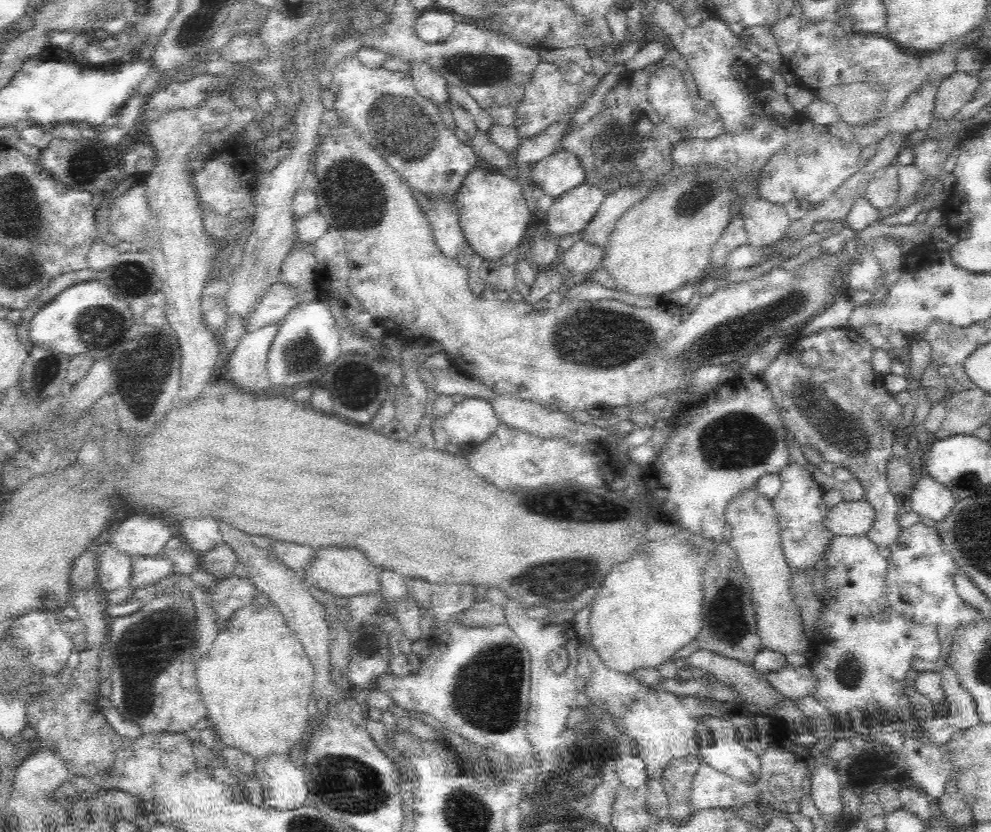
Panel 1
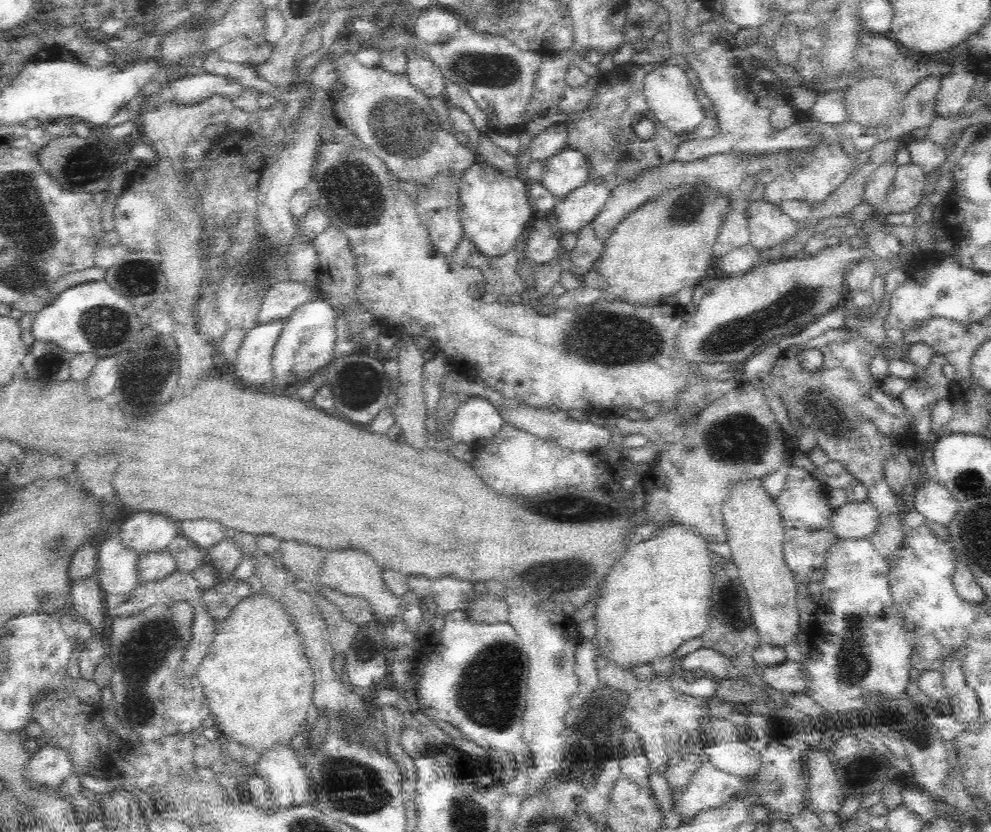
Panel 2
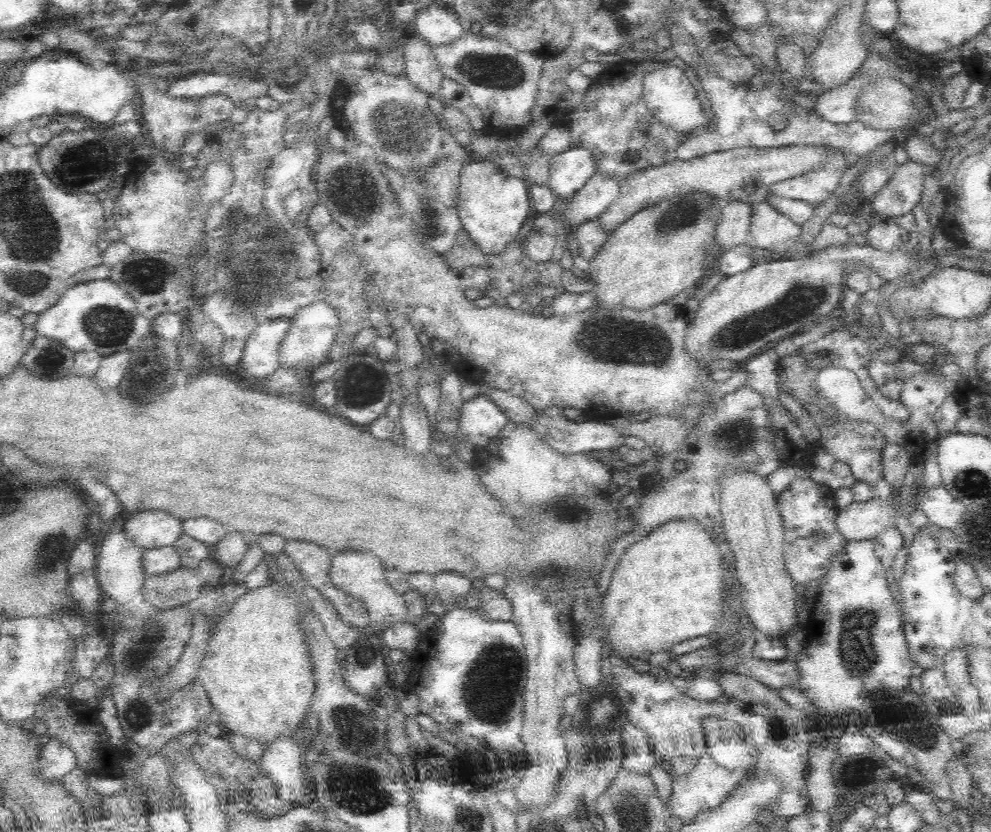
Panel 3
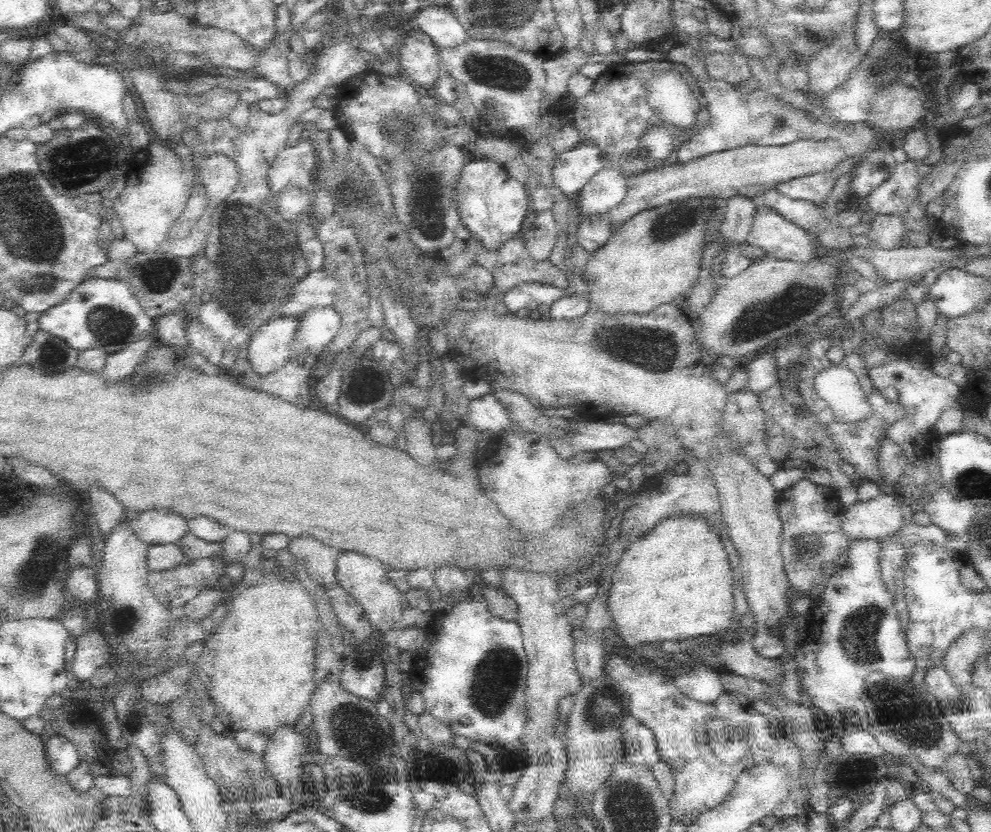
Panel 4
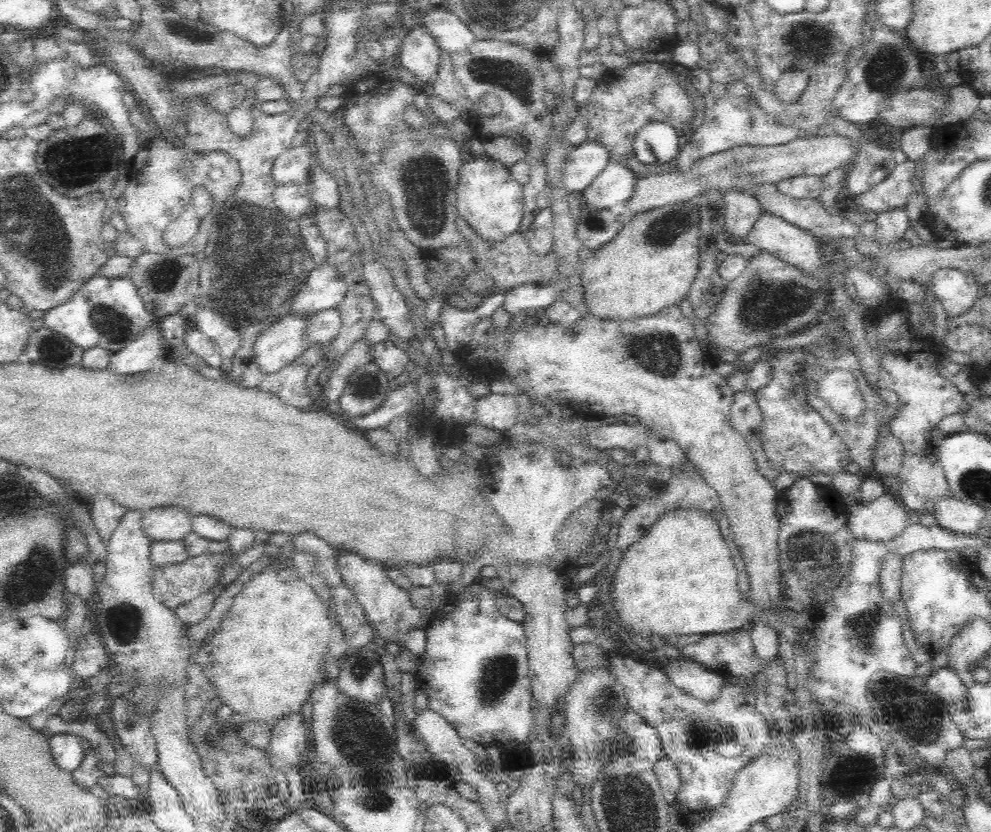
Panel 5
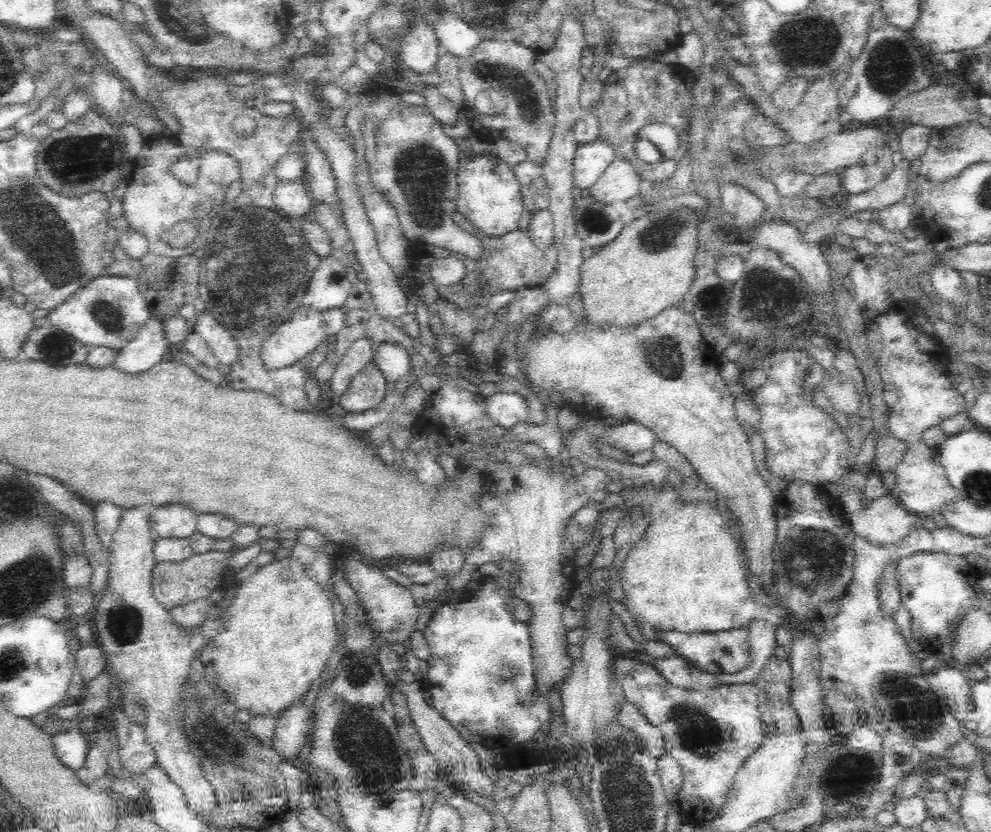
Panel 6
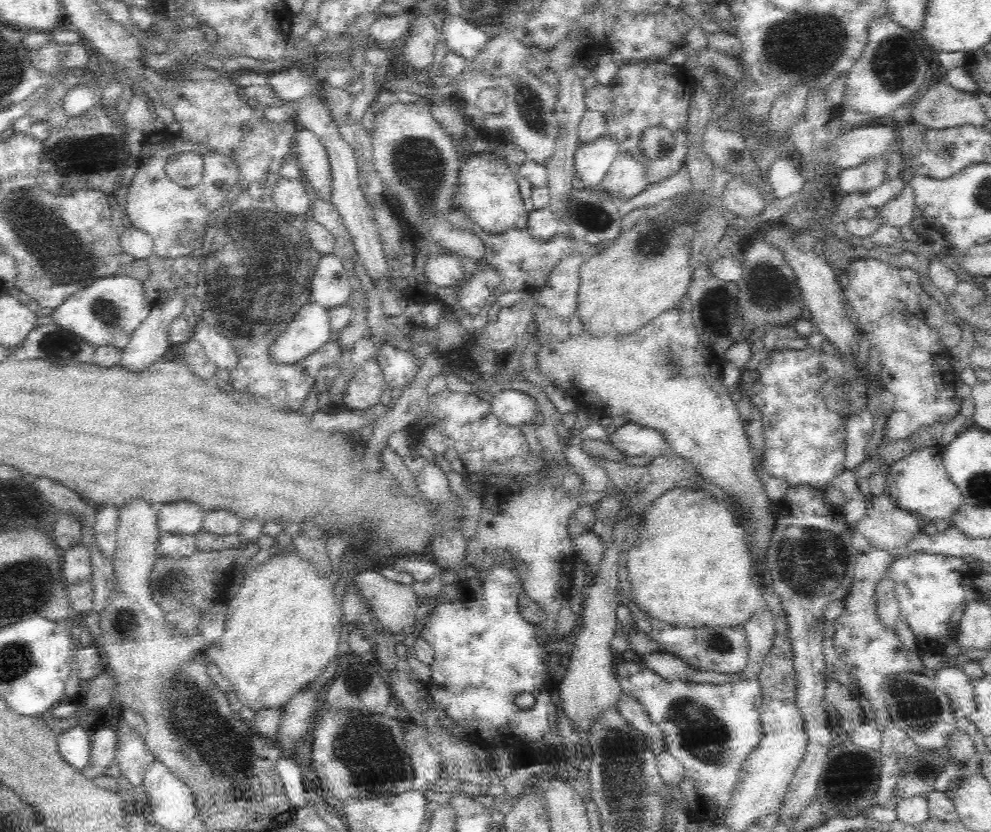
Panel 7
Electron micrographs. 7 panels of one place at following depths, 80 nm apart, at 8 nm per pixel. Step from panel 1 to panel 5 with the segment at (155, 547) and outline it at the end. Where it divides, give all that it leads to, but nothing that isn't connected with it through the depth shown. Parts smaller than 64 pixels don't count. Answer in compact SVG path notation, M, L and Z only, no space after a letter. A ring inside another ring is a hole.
M178 508L146 509L141 514L141 524L151 542L183 542L193 532L191 516Z

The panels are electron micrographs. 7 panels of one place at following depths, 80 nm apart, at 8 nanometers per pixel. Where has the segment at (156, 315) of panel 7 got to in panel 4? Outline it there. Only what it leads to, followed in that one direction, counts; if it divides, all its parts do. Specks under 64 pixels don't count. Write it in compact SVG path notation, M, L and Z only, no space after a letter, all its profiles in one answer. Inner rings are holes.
M154 334L130 343L128 346L118 350L118 352L108 354L105 360L106 366L102 370L106 380L116 382L116 380L128 378L136 370L136 366L142 362L142 358L146 356L148 348L152 346L152 339L156 339Z

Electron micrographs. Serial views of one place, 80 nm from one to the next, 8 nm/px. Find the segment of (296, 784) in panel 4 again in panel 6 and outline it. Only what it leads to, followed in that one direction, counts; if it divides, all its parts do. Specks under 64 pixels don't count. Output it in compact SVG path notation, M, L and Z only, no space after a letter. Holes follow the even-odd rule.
M303 702L293 704L277 717L271 748L282 757L282 762L302 762L300 750L306 744L313 724L312 711Z

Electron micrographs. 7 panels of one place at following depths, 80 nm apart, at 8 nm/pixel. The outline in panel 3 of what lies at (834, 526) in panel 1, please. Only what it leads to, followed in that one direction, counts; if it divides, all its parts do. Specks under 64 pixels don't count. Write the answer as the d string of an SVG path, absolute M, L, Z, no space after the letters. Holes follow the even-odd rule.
M872 497L868 502L853 501L844 509L839 509L836 518L836 529L842 534L846 541L866 541L873 540L879 536L886 528L893 526L900 510L896 506L897 500L882 501Z

